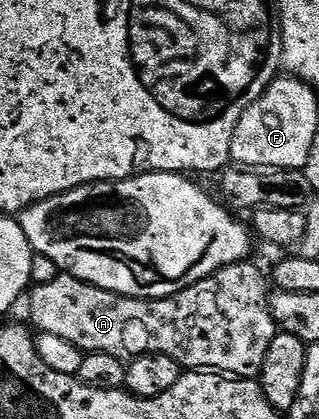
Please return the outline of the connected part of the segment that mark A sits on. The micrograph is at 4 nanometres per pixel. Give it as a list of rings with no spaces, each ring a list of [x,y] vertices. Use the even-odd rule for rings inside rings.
[[[250,264],[226,265],[208,279],[171,297],[161,297],[158,301],[144,297],[121,297],[88,281],[59,275],[51,282],[34,285],[29,290],[30,317],[38,333],[66,339],[83,354],[107,353],[113,357],[133,359],[159,353],[174,359],[186,371],[217,371],[235,379],[254,379],[262,372],[264,355],[268,353],[268,343],[272,343],[276,326],[274,316],[270,314],[270,297],[266,293],[267,278],[262,278],[261,271]]]

